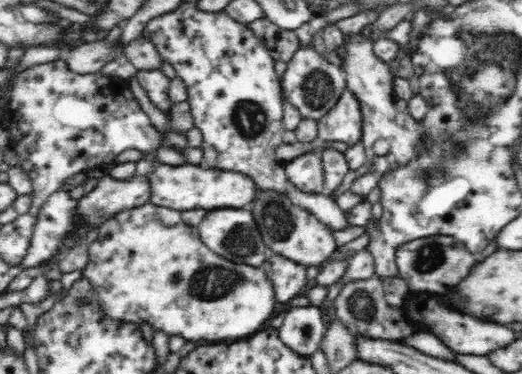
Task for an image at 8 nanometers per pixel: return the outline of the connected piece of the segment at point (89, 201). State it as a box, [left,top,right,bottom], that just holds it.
[72,173,149,238]

